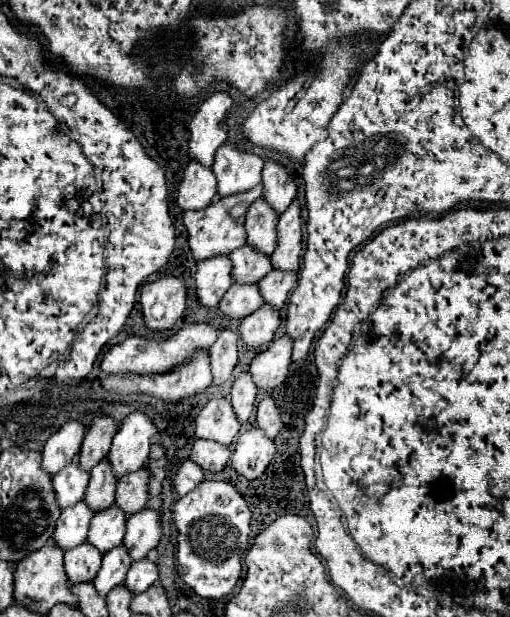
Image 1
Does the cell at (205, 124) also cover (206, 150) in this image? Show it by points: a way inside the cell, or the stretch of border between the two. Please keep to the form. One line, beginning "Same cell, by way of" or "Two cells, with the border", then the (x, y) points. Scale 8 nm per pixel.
Same cell, by way of (206, 137)

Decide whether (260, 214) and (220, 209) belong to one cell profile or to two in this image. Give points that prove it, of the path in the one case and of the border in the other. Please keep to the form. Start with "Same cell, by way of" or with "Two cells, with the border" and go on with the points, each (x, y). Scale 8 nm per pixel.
Two cells, with the border (246, 243), (244, 233), (244, 217), (247, 215), (247, 210), (251, 207), (251, 204), (253, 204), (255, 200), (260, 199)

